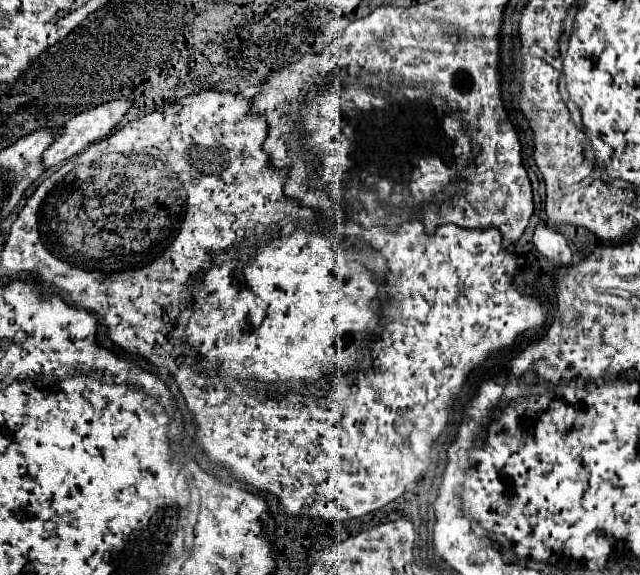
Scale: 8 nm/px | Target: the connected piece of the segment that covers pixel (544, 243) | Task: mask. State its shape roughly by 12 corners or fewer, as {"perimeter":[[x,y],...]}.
{"perimeter":[[546,222],[536,226],[534,246],[558,268],[572,262],[564,236]]}

